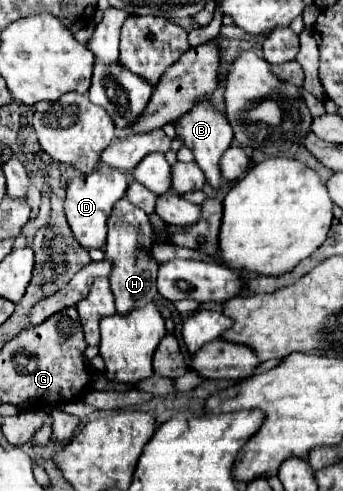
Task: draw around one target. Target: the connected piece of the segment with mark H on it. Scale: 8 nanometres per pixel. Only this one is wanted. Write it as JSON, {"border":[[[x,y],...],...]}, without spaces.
{"border":[[[126,197],[114,203],[108,219],[106,255],[112,257],[114,261],[114,267],[110,273],[110,291],[114,295],[118,315],[128,315],[134,309],[152,303],[158,295],[156,291],[158,263],[148,253],[148,247],[152,243],[154,243],[154,231],[148,221],[148,215],[142,209],[134,207]]]}

